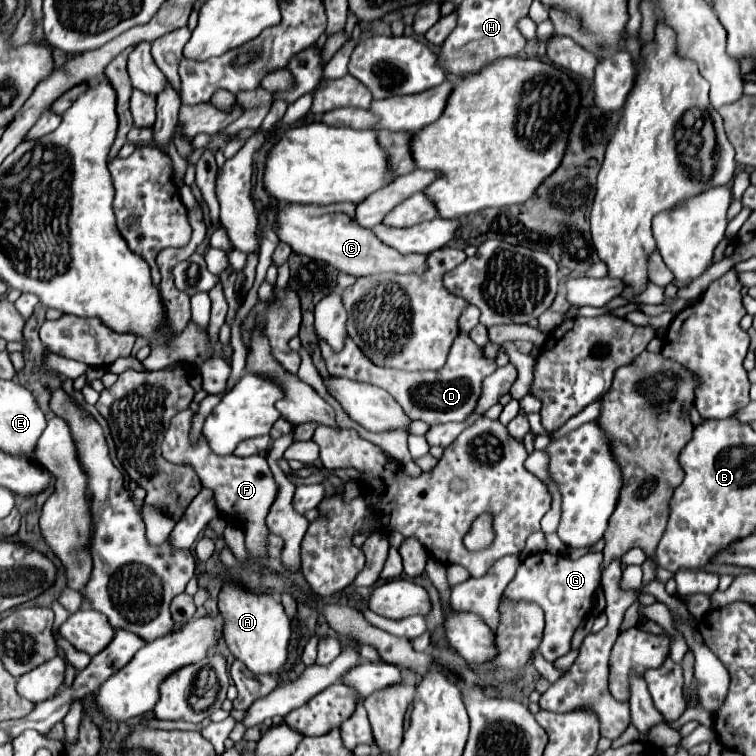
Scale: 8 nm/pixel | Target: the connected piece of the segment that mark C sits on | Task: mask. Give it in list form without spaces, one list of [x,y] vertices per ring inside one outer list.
[[[282,204],[278,216],[278,238],[288,242],[294,252],[306,254],[314,260],[328,262],[340,272],[352,276],[368,276],[374,272],[424,272],[426,256],[400,254],[394,248],[386,246],[370,228],[362,228],[354,220],[354,204],[332,204],[332,206],[314,206],[314,204]]]

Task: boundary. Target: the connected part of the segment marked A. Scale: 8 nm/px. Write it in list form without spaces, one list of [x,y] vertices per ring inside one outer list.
[[[224,584],[218,600],[218,610],[226,618],[224,624],[224,640],[230,652],[248,666],[254,674],[274,674],[282,672],[282,664],[288,662],[288,648],[292,638],[292,620],[286,616],[284,606],[272,598],[262,594],[250,594],[234,584]]]

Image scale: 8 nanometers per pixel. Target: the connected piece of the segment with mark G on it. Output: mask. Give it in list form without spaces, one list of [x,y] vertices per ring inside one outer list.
[[[540,552],[528,556],[518,572],[516,578],[506,586],[502,598],[514,600],[514,602],[534,602],[544,610],[546,616],[546,628],[542,636],[542,648],[538,646],[538,652],[548,662],[556,662],[560,656],[570,652],[574,630],[582,624],[582,620],[588,616],[590,610],[594,610],[594,592],[600,584],[600,562],[602,554],[584,554],[578,560],[568,560],[560,554]]]

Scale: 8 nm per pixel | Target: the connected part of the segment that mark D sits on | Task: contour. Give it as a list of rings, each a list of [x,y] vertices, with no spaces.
[[[460,332],[456,336],[456,340],[450,348],[450,356],[448,356],[446,366],[442,370],[436,370],[436,372],[434,370],[408,372],[408,370],[394,370],[394,368],[376,366],[370,358],[366,358],[362,354],[362,350],[354,344],[354,340],[350,340],[350,336],[346,338],[342,350],[334,350],[322,338],[318,338],[318,346],[320,346],[322,358],[326,360],[330,374],[334,374],[334,366],[336,366],[336,374],[340,374],[340,376],[356,378],[356,380],[384,388],[402,406],[404,414],[410,420],[424,420],[430,426],[432,424],[446,424],[446,422],[464,422],[466,416],[474,410],[474,406],[478,402],[482,380],[498,368],[496,362],[486,360],[482,356],[482,348],[476,346],[466,332]]]

